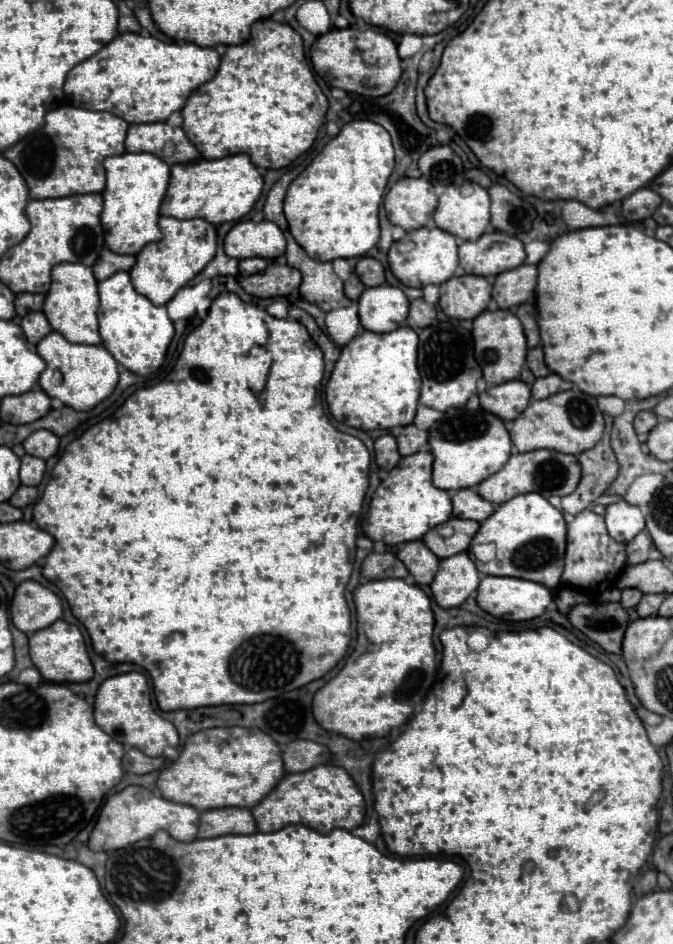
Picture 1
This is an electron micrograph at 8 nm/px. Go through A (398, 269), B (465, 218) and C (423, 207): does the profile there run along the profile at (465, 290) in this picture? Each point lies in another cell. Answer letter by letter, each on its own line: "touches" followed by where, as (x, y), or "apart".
A: touches (447, 279)
B: apart
C: apart

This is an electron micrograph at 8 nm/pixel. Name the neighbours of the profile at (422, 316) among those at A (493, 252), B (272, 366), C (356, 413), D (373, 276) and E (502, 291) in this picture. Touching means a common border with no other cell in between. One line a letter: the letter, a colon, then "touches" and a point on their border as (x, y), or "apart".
A: apart
B: apart
C: touches (410, 326)
D: apart
E: apart

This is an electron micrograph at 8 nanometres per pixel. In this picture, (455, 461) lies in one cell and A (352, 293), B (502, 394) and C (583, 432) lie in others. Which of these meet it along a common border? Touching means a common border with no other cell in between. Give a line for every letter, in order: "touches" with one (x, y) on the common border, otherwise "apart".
A: apart
B: touches (494, 414)
C: touches (510, 439)

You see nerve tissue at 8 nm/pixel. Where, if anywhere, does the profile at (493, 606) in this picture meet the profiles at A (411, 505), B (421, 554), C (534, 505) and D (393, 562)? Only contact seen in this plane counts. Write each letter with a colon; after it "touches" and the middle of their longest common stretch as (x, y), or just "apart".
A: apart
B: apart
C: touches (520, 578)
D: apart

